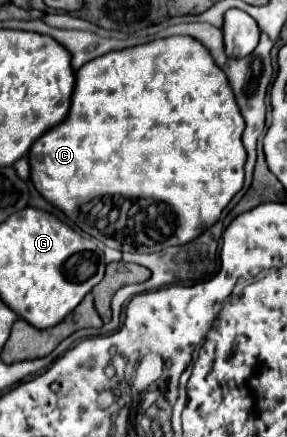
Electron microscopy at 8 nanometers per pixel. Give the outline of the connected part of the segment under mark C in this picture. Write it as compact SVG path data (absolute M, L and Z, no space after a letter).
M169 36L161 40L153 40L141 46L125 48L125 50L113 50L105 56L99 56L97 60L91 60L89 64L83 64L75 72L75 90L71 96L71 112L69 116L45 132L29 150L29 166L31 166L31 182L37 188L37 192L55 208L59 208L79 230L87 232L95 240L103 242L109 248L121 250L121 252L161 252L169 246L179 246L195 240L199 234L203 234L207 228L211 228L223 208L229 204L229 200L241 190L243 186L243 166L245 166L245 148L241 144L245 122L237 108L233 90L229 88L229 80L217 64L213 64L213 58L209 50L193 40L191 36Z

